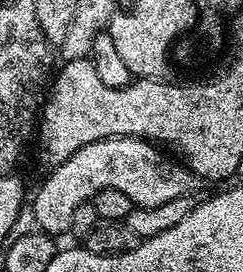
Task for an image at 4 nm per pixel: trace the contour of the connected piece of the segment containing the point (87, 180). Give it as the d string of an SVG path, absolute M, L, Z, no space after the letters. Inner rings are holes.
M110 136L89 146L81 146L81 150L73 154L73 158L54 165L50 171L51 173L44 178L43 185L36 190L35 200L32 199L29 205L40 222L39 231L56 238L62 237L62 232L70 233L71 219L77 206L87 201L94 201L101 190L122 190L124 194L129 194L132 205L144 208L161 206L161 202L169 202L178 196L190 196L193 192L191 187L197 183L195 173L186 164L172 158L162 147L152 144L150 140L139 140L136 136Z

